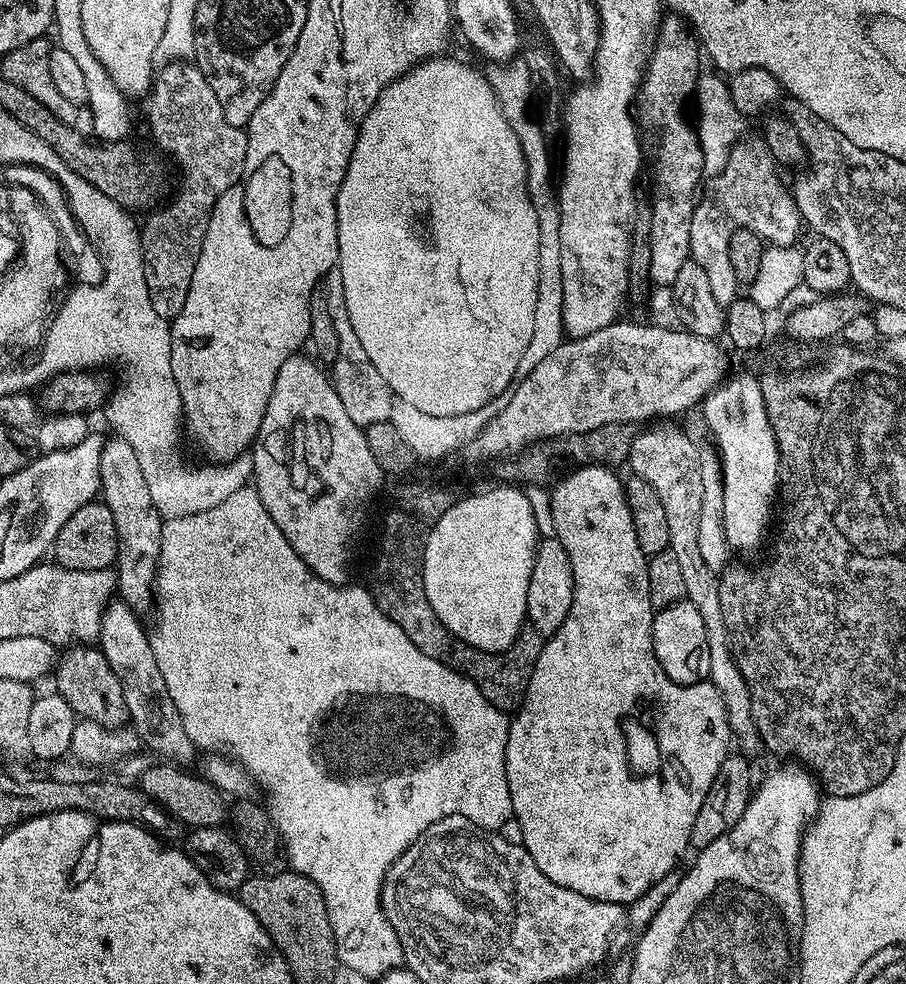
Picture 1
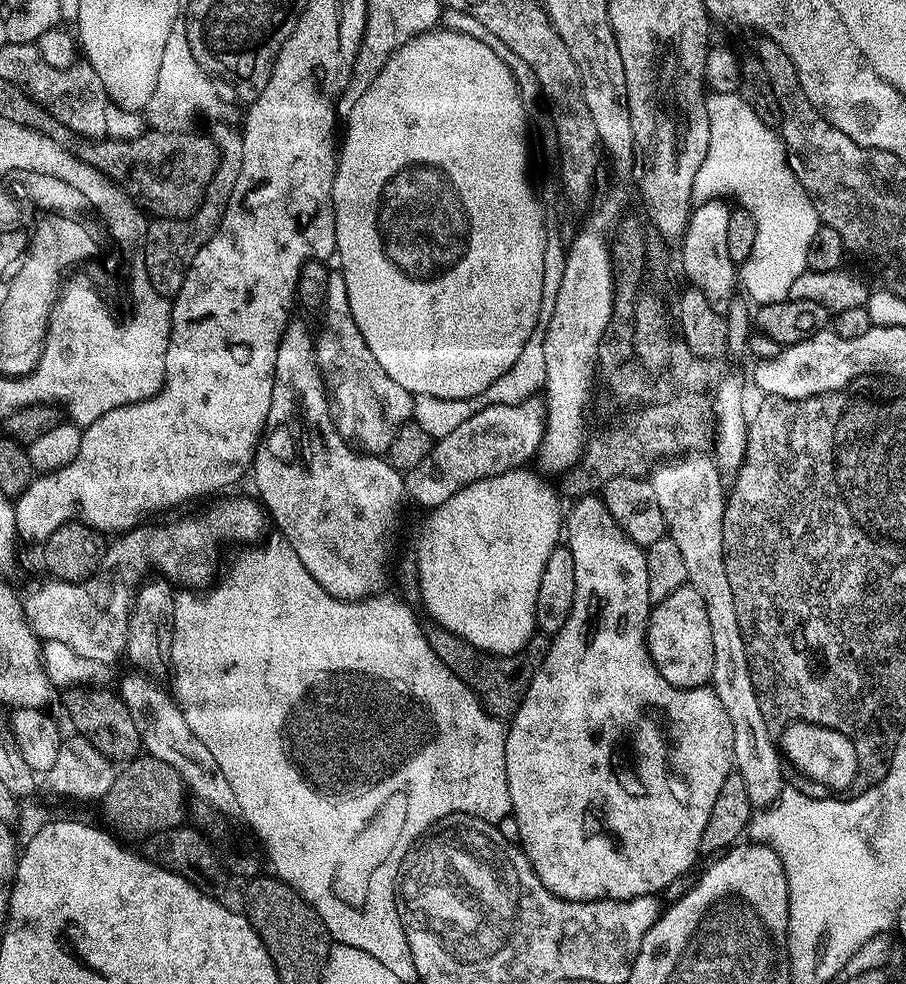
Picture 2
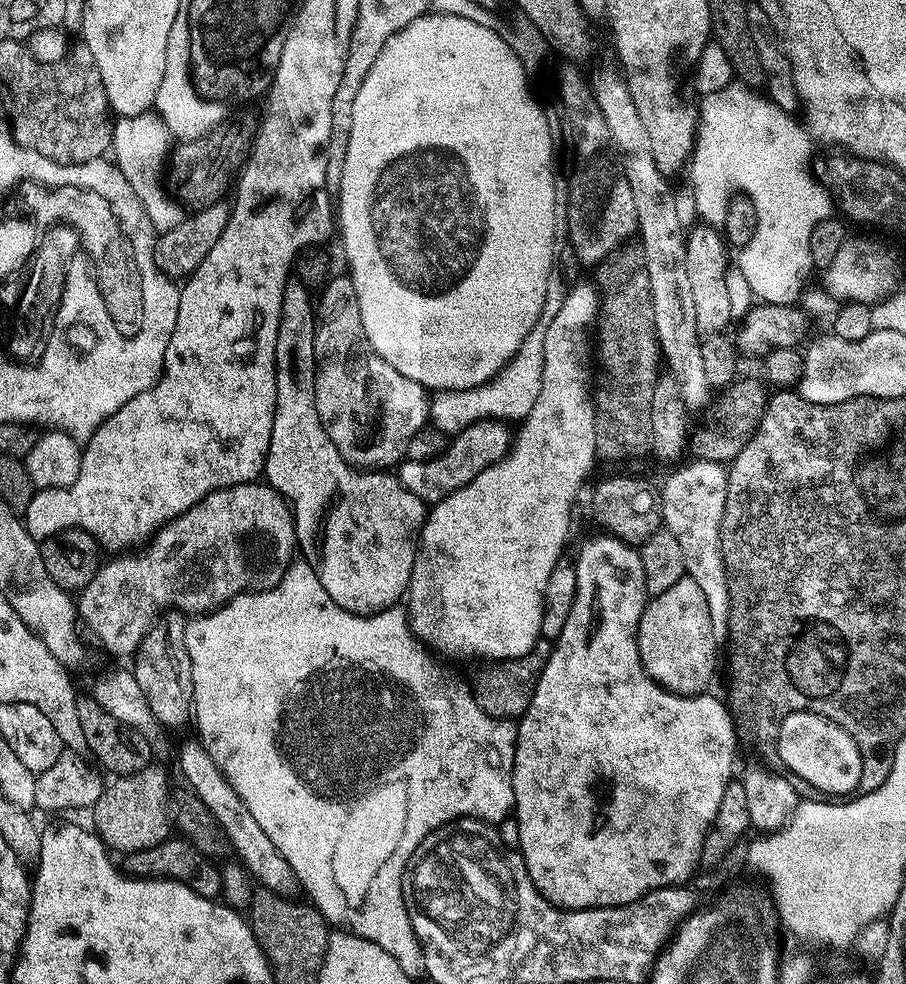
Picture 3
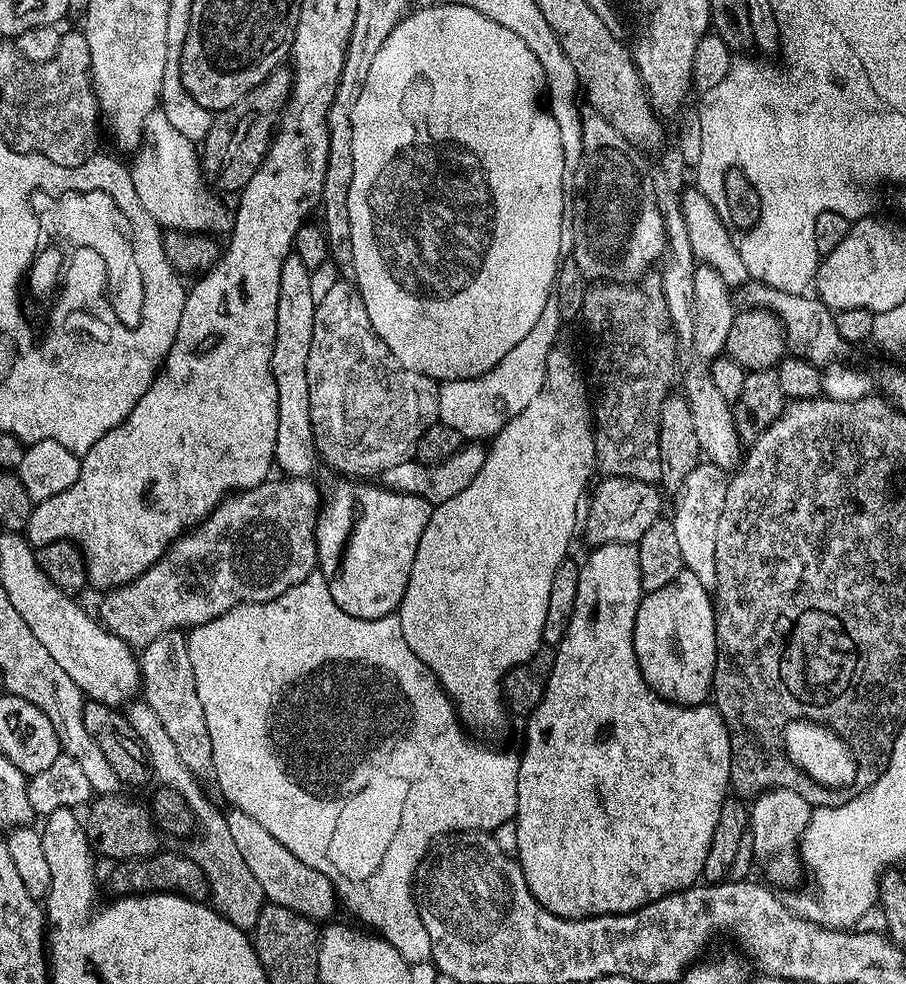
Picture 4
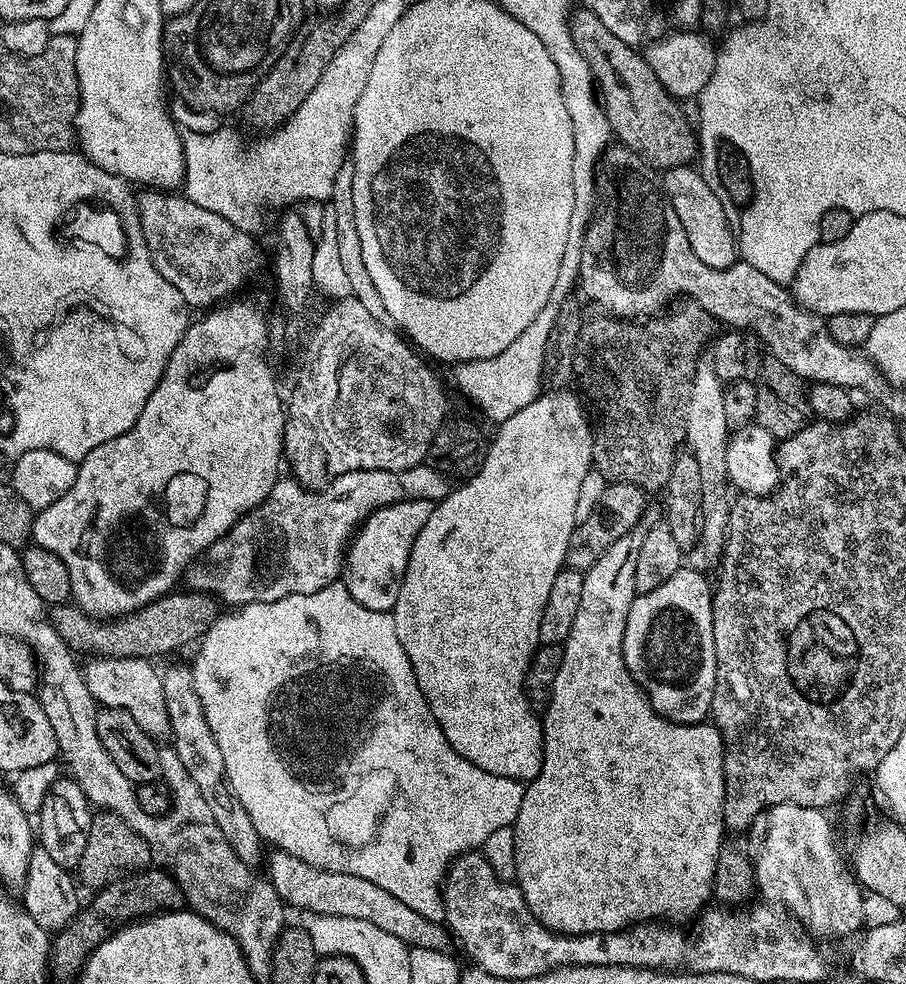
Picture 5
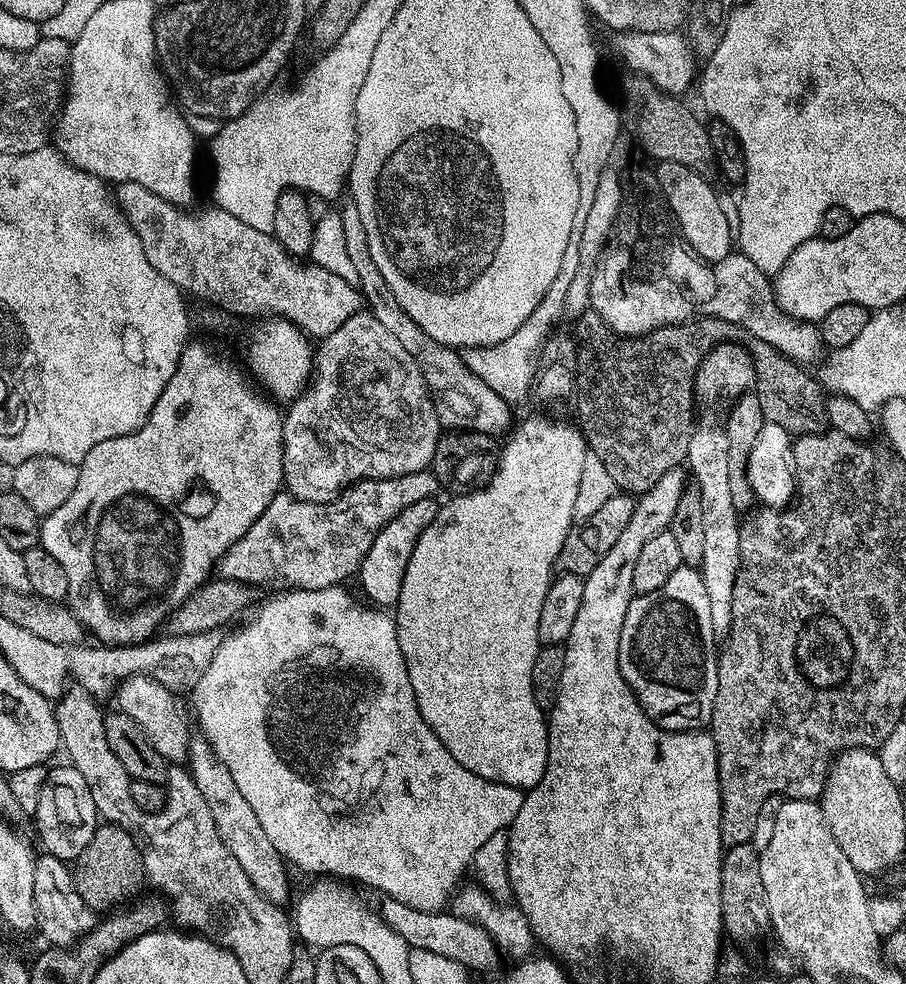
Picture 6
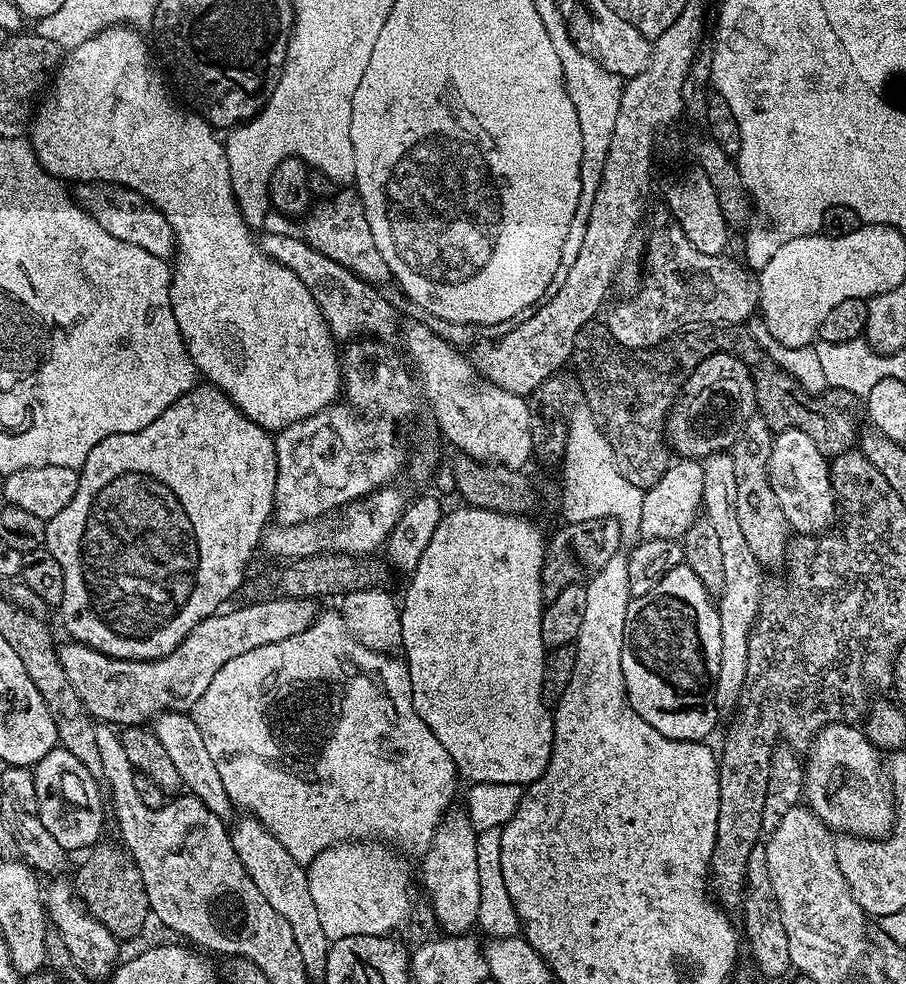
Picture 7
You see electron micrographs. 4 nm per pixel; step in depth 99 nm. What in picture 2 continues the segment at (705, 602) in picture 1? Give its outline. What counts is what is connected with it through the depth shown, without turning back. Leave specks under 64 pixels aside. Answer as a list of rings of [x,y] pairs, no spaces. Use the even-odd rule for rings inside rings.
[[[684,454],[679,458],[668,458],[651,469],[650,479],[658,506],[662,506],[664,527],[667,536],[678,546],[682,559],[686,561],[688,584],[706,602],[706,614],[710,618],[710,638],[714,642],[714,670],[710,687],[715,692],[722,710],[730,717],[734,730],[735,771],[742,774],[746,782],[746,794],[754,806],[768,806],[779,797],[786,776],[780,773],[782,752],[768,729],[758,706],[758,694],[750,678],[750,666],[746,658],[746,646],[742,642],[742,630],[738,626],[738,614],[734,611],[734,590],[726,578],[724,565],[724,535],[722,518],[726,503],[722,494],[722,481],[715,463],[707,455]]]

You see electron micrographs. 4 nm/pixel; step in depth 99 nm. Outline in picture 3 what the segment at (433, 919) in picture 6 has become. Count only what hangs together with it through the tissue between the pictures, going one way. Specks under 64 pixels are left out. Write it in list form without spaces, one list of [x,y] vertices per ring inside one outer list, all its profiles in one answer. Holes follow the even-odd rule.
[[[192,738],[181,746],[180,753],[176,756],[176,764],[184,775],[183,783],[192,789],[195,796],[202,798],[202,802],[206,802],[206,810],[210,810],[210,814],[218,818],[218,826],[226,830],[226,838],[230,838],[233,853],[237,857],[240,855],[239,863],[247,868],[248,875],[253,881],[259,887],[269,888],[275,892],[295,893],[292,891],[297,891],[298,888],[296,876],[290,870],[288,863],[276,853],[276,847],[270,842],[270,838],[266,838],[266,830],[262,830],[262,826],[254,822],[254,814],[246,810],[246,802],[238,798],[234,786],[230,786],[222,770],[218,770],[214,758],[210,758],[210,754],[199,739]]]

